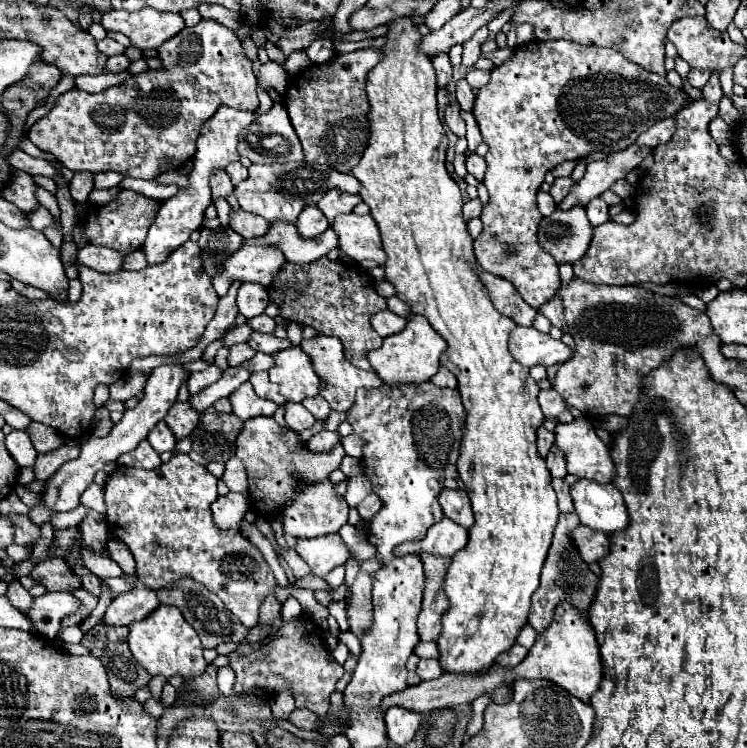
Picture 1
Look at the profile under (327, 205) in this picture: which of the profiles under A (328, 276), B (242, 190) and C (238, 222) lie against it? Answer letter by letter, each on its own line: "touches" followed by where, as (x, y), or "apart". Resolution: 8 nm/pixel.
A: apart
B: touches (338, 190)
C: apart

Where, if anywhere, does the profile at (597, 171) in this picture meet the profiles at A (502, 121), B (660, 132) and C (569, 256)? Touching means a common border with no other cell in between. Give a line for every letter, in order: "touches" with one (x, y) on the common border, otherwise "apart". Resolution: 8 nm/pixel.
A: touches (621, 150)
B: touches (642, 147)
C: touches (571, 208)

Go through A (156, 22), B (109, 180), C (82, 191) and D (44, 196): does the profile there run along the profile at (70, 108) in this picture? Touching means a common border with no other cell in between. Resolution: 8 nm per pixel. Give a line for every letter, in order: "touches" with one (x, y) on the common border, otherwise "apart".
A: touches (170, 38)
B: touches (110, 170)
C: touches (84, 170)
D: apart

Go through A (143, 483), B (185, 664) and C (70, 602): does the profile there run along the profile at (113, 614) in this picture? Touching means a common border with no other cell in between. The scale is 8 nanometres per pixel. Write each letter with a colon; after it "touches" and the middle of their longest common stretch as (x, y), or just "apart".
A: touches (146, 586)
B: touches (145, 616)
C: apart

